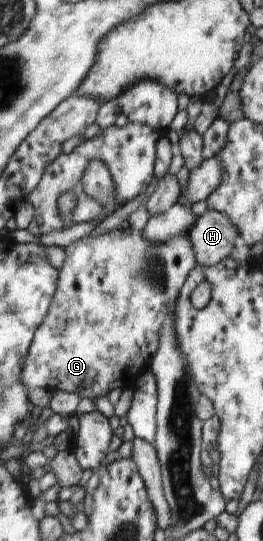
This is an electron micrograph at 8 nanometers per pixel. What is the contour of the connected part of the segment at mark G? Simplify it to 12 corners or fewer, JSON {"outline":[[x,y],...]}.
{"outline":[[187,234],[63,247],[22,368],[96,401],[135,389],[197,264]]}

